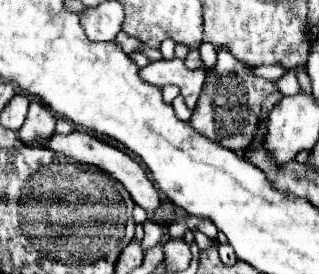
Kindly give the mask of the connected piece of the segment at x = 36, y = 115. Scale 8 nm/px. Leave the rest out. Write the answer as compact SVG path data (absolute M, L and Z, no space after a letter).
M32 102L28 110L28 118L24 126L18 130L18 138L28 146L42 144L54 134L54 126L56 126L54 112L38 102Z

